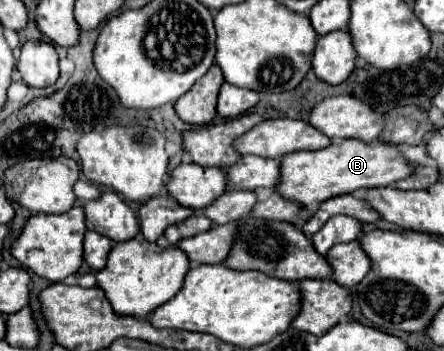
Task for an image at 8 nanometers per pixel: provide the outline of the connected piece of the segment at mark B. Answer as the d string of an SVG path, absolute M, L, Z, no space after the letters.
M348 139L332 143L320 151L298 151L284 155L280 159L280 181L276 191L290 201L296 201L302 207L312 203L322 203L336 195L346 195L358 189L384 187L392 185L412 173L410 161L406 161L394 145L388 143L362 143L358 139Z

